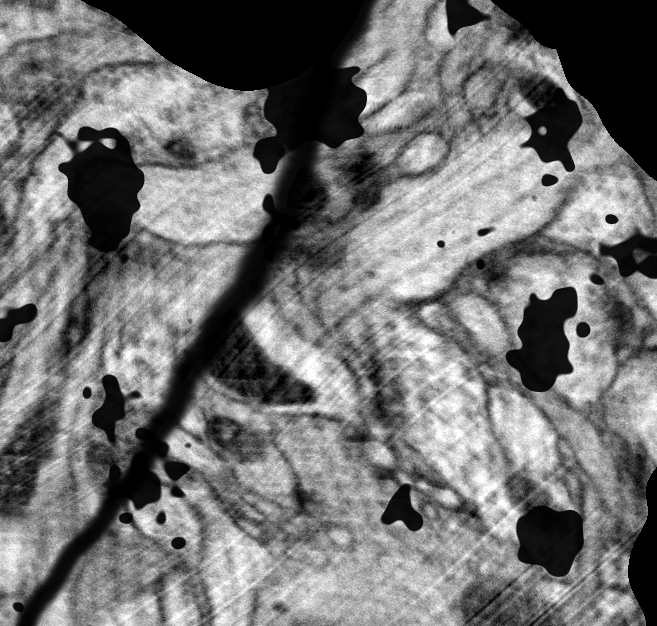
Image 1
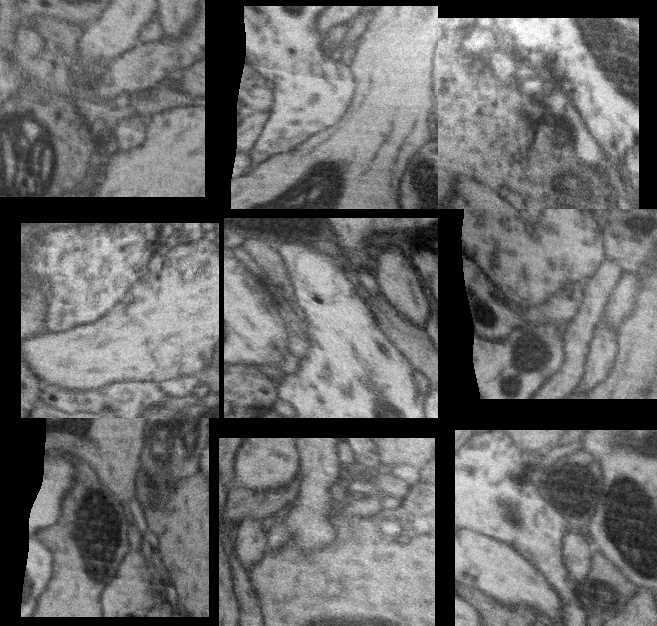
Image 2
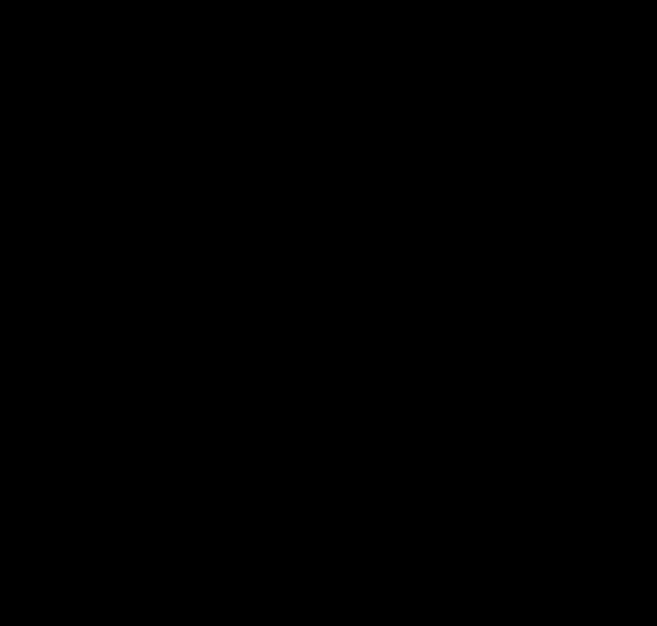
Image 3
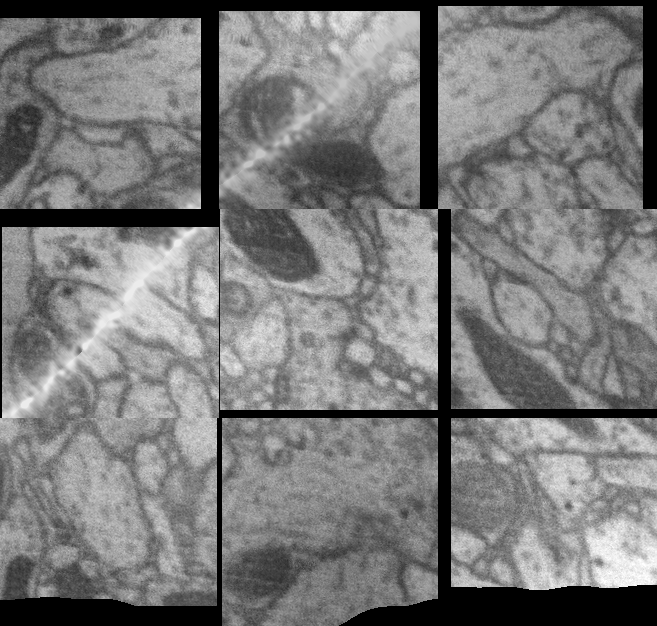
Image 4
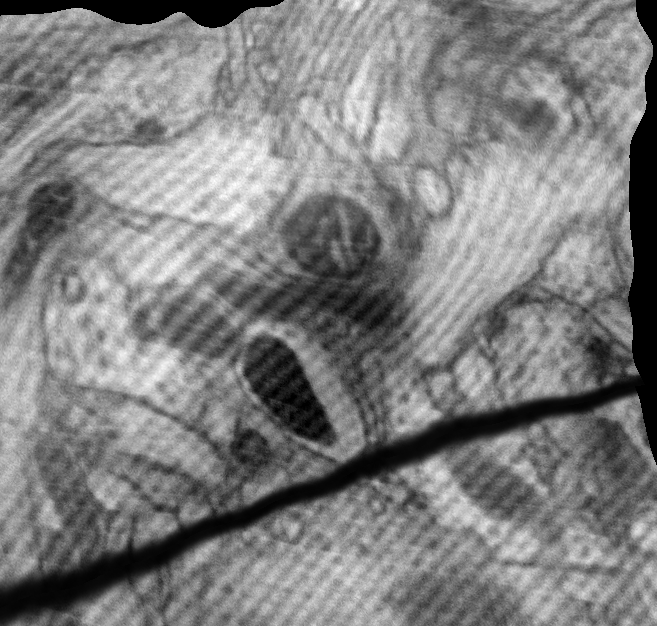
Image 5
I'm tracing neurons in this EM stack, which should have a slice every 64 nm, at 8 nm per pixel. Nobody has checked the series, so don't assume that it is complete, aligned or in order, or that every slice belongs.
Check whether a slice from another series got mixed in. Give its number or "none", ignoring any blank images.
none

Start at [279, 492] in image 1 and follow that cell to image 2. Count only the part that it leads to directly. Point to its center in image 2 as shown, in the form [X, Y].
[414, 445]

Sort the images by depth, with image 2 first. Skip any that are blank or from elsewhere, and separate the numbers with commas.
2, 4, 5, 1

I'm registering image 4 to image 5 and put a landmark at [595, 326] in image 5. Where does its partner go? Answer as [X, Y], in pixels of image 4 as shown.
[580, 191]

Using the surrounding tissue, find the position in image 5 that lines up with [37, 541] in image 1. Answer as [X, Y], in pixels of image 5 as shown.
[3, 560]

